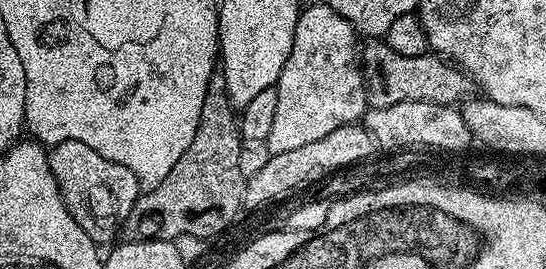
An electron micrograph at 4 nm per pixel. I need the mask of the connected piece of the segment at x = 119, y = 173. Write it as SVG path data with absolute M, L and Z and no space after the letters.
M55 141L52 146L47 162L57 179L57 187L67 204L69 215L77 219L81 231L85 231L96 245L103 247L106 241L114 242L114 237L120 236L123 224L141 196L138 175L121 163L113 163L113 159L105 159L105 155L97 155L97 151L93 151L93 147L85 147L85 143Z

